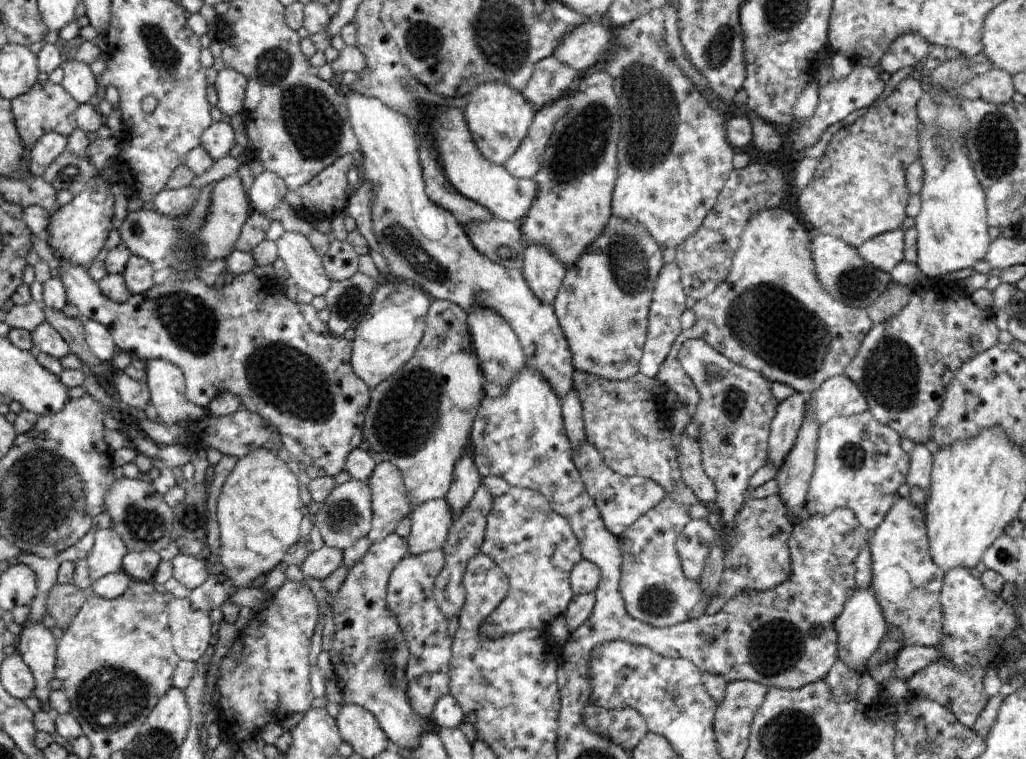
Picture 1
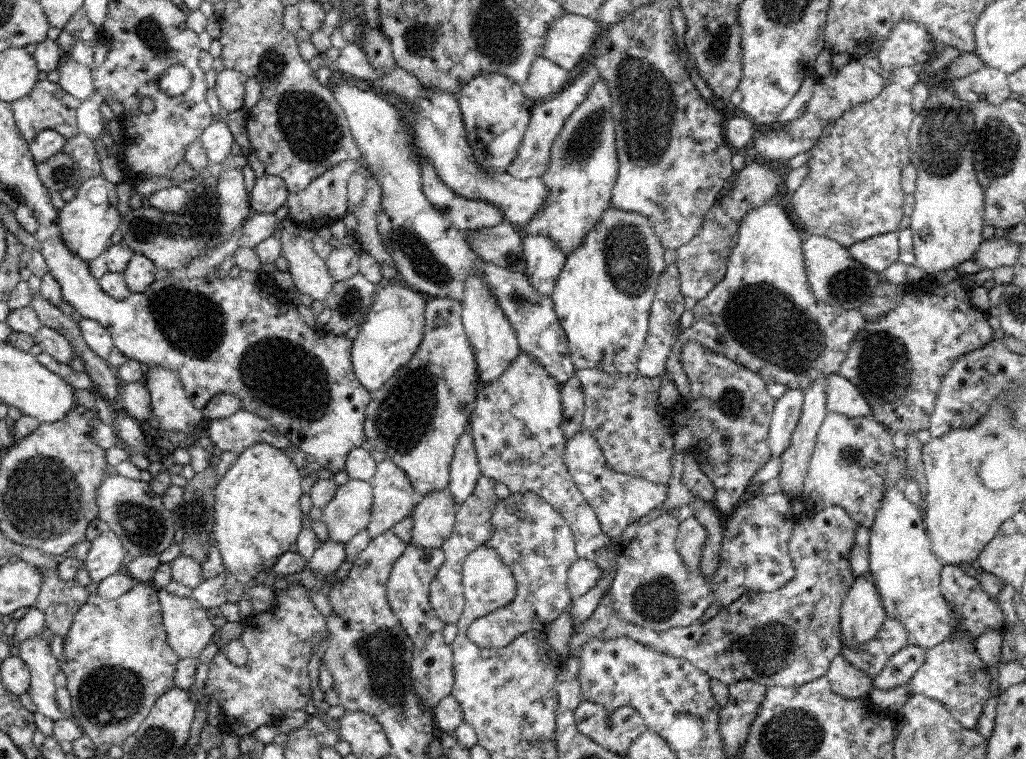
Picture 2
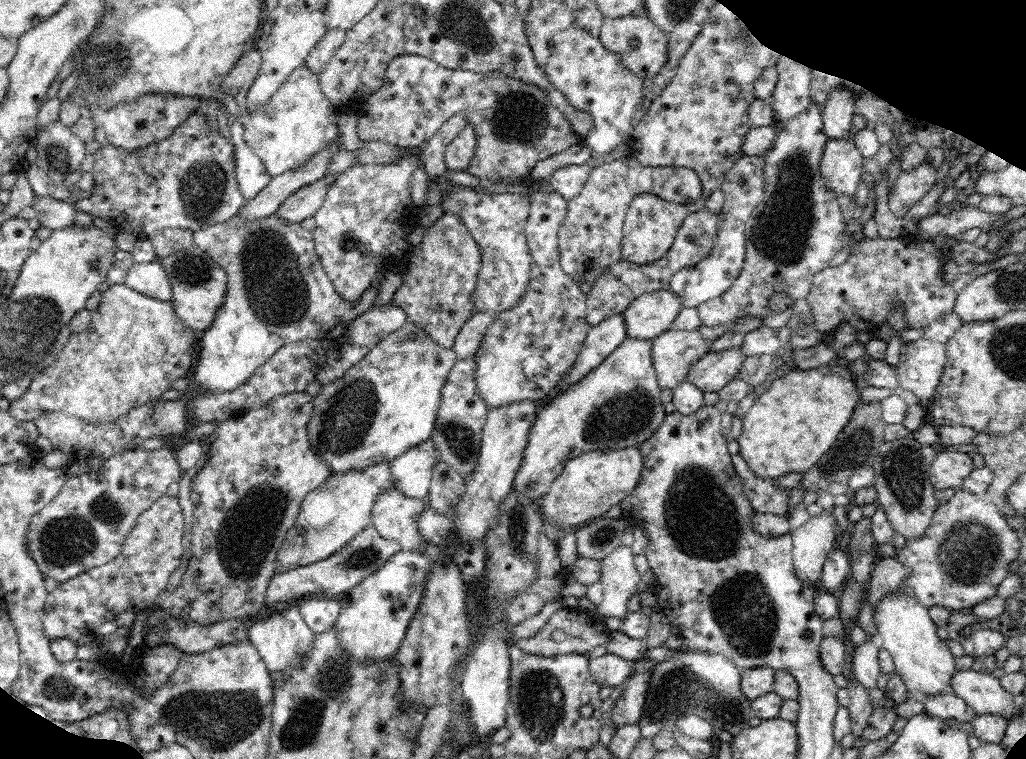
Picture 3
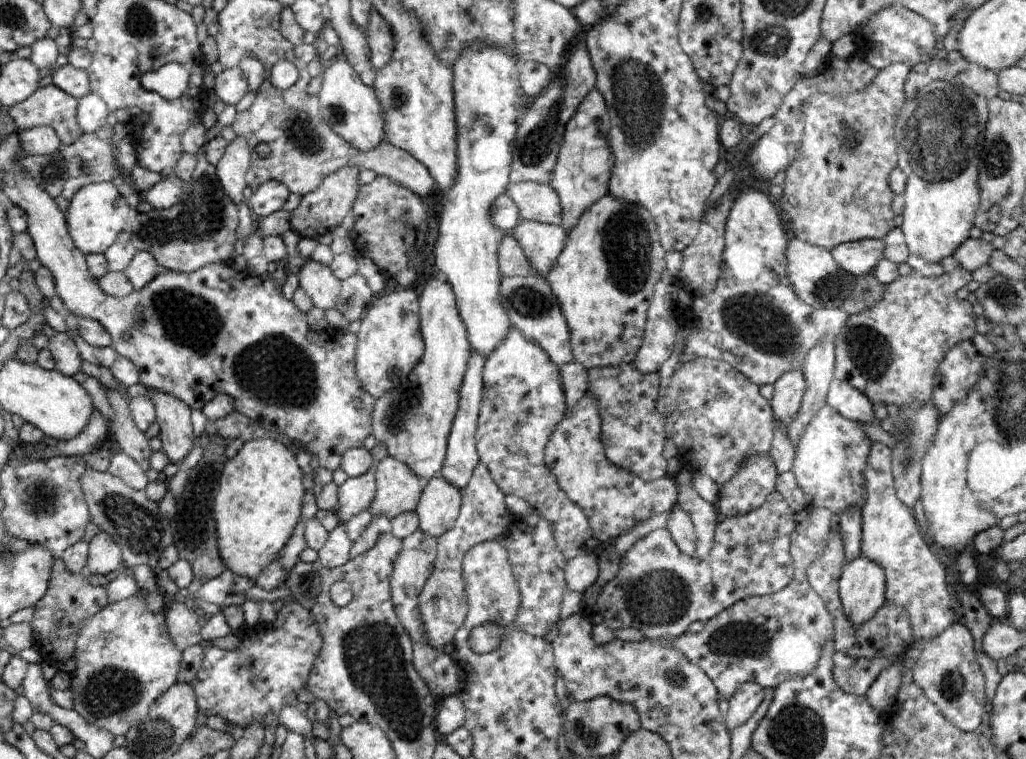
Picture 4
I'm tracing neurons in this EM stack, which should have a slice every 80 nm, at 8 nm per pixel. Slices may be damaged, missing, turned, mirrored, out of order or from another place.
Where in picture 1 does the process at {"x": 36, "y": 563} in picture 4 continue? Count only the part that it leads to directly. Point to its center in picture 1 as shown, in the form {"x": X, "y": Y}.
{"x": 18, "y": 586}

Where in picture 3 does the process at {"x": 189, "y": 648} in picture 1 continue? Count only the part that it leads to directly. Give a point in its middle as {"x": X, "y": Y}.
{"x": 920, "y": 365}

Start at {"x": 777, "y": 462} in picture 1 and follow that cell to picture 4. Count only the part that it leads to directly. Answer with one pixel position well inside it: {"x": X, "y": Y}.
{"x": 790, "y": 390}

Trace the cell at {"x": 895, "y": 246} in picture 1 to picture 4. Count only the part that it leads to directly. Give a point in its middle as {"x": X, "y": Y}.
{"x": 859, "y": 258}

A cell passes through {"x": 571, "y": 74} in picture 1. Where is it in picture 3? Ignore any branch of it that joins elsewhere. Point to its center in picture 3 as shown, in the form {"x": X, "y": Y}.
{"x": 316, "y": 612}

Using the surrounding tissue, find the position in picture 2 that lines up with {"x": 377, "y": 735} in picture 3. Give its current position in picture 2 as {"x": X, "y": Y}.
{"x": 422, "y": 10}

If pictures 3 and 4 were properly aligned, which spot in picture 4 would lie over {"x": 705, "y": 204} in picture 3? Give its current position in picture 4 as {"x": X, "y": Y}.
{"x": 456, "y": 633}

